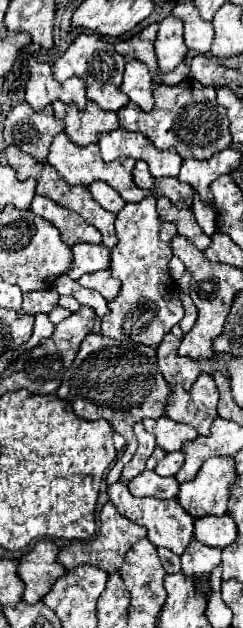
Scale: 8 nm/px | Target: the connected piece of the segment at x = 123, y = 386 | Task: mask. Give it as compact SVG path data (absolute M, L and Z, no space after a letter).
M90 333L64 377L66 383L60 385L58 397L68 401L74 413L82 419L106 419L116 433L124 435L128 441L128 449L120 461L110 469L106 483L112 485L120 479L122 467L132 459L136 451L136 437L132 425L142 421L144 417L162 417L162 409L168 395L168 383L156 367L156 349L146 345L136 345L128 341L116 341L98 333Z

